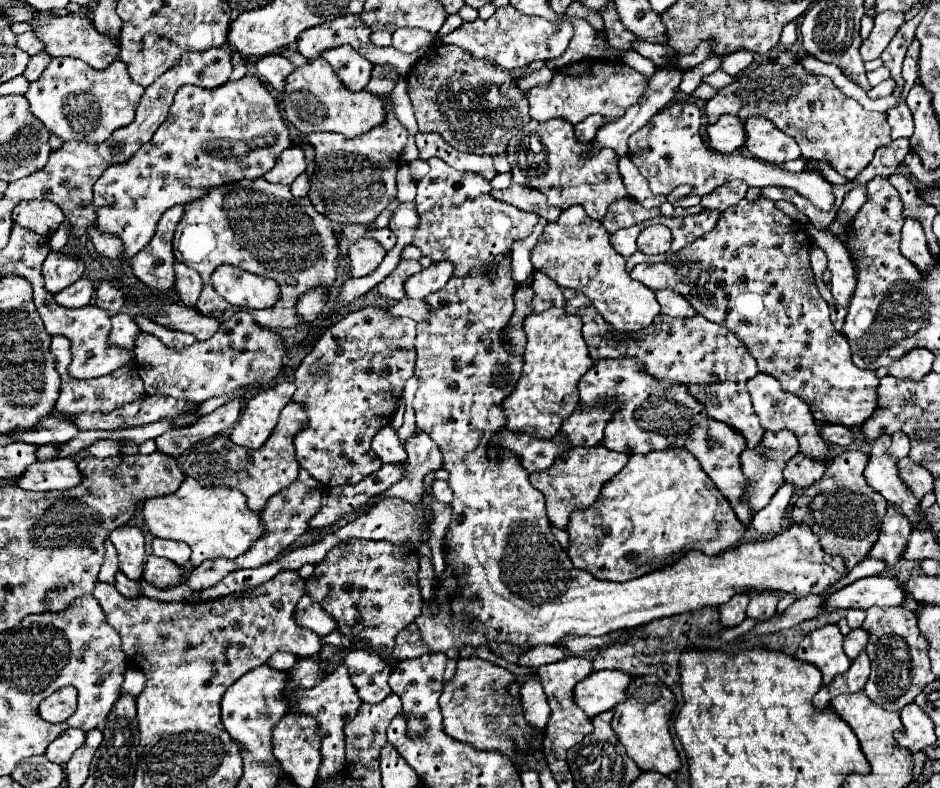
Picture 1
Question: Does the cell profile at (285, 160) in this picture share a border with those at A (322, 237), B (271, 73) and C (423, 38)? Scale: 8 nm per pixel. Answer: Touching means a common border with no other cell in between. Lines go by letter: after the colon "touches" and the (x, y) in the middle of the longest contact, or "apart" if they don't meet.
A: touches (275, 182)
B: apart
C: apart

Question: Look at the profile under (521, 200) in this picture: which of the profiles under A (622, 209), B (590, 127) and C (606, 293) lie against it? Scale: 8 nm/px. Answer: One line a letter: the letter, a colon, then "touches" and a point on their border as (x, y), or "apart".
A: apart
B: apart
C: touches (556, 218)

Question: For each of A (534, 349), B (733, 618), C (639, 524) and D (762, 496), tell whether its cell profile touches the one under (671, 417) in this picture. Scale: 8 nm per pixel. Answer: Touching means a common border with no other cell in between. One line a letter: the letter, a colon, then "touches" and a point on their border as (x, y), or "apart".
A: touches (577, 385)
B: apart
C: touches (703, 470)
D: touches (748, 483)

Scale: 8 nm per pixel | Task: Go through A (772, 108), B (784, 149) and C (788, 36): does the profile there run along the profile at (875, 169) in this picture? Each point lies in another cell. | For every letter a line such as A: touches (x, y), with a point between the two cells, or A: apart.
A: touches (872, 159)
B: apart
C: apart

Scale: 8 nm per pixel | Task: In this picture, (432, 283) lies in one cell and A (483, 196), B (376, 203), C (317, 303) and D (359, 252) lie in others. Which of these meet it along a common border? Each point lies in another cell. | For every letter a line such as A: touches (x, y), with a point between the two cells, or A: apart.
A: touches (448, 261)
B: apart
C: apart
D: apart

